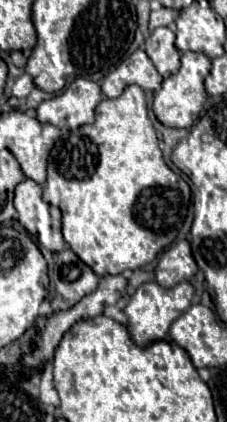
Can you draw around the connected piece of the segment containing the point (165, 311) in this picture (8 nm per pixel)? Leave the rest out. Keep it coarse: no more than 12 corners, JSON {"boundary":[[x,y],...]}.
{"boundary":[[142,284],[124,306],[138,346],[162,340],[194,288]]}

